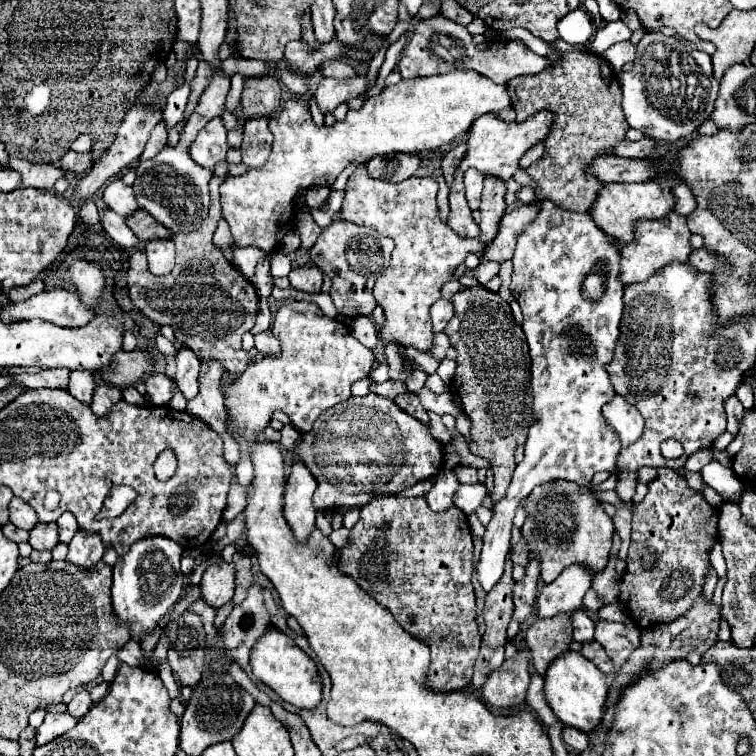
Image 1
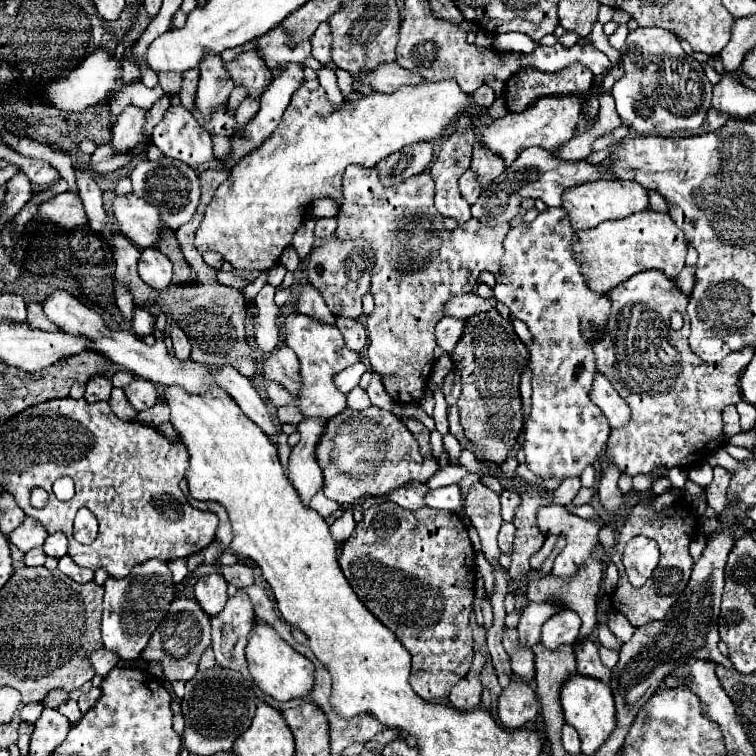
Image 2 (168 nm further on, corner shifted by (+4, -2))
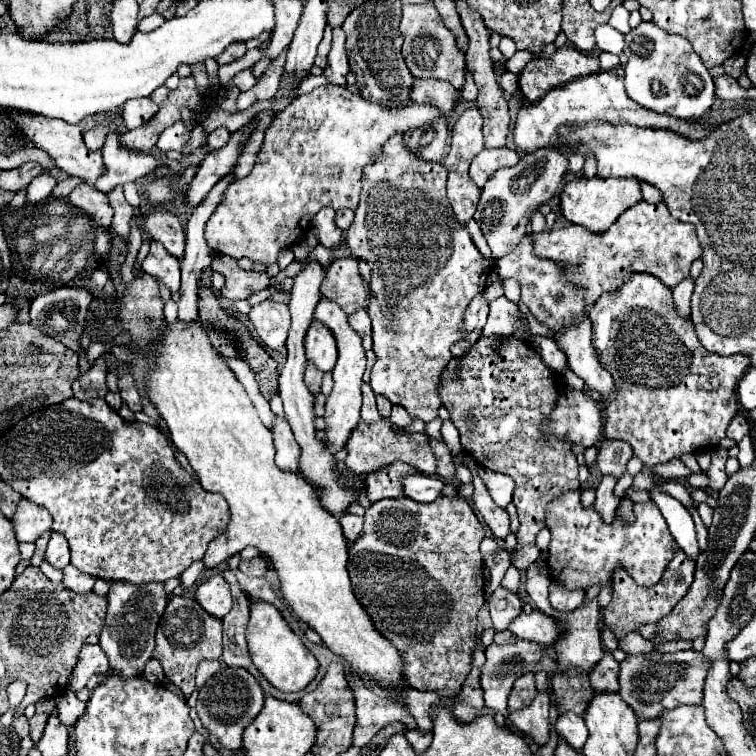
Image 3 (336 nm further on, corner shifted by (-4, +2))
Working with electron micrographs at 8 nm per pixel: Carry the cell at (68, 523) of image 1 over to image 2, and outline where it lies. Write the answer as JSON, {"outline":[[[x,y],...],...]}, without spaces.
{"outline":[[[51,533],[43,545],[49,557],[63,557],[67,553],[67,537],[63,533]]]}

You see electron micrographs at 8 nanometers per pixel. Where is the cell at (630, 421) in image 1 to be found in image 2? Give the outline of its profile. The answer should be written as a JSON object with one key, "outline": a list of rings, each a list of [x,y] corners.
{"outline":[[[601,373],[595,375],[591,397],[595,397],[595,403],[599,405],[603,415],[609,419],[613,429],[619,429],[631,421],[629,405],[619,397],[619,393],[611,387],[611,383]]]}

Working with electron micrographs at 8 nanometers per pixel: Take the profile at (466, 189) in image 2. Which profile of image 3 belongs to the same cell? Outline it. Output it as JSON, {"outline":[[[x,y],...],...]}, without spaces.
{"outline":[[[501,147],[501,149],[483,149],[471,163],[471,179],[475,181],[475,185],[483,187],[485,181],[501,167],[509,167],[509,165],[515,165],[519,163],[519,153],[513,151],[513,149],[507,149],[507,147]]]}

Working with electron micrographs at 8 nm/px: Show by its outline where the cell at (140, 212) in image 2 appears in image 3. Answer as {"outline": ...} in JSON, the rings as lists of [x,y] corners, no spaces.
{"outline":[[[151,207],[151,213],[145,217],[143,223],[143,233],[145,237],[153,237],[153,241],[161,241],[163,247],[177,259],[183,257],[183,241],[185,233],[179,223],[179,219],[159,207]]]}

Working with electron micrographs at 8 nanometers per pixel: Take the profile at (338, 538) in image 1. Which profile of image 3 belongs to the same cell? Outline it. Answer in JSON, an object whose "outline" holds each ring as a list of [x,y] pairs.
{"outline":[[[343,515],[339,523],[343,527],[343,535],[349,541],[355,541],[363,529],[363,517],[357,517],[357,515]]]}

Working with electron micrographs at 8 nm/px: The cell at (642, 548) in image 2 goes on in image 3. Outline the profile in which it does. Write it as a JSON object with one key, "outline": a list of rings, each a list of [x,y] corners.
{"outline":[[[581,489],[567,491],[547,505],[545,523],[551,531],[549,543],[549,575],[553,581],[561,583],[565,589],[589,589],[593,585],[611,585],[615,569],[623,567],[637,585],[653,587],[661,581],[673,553],[677,551],[677,541],[667,529],[667,523],[653,501],[633,503],[635,523],[621,521],[615,515],[613,523],[605,523],[601,515],[591,507],[581,505]]]}

